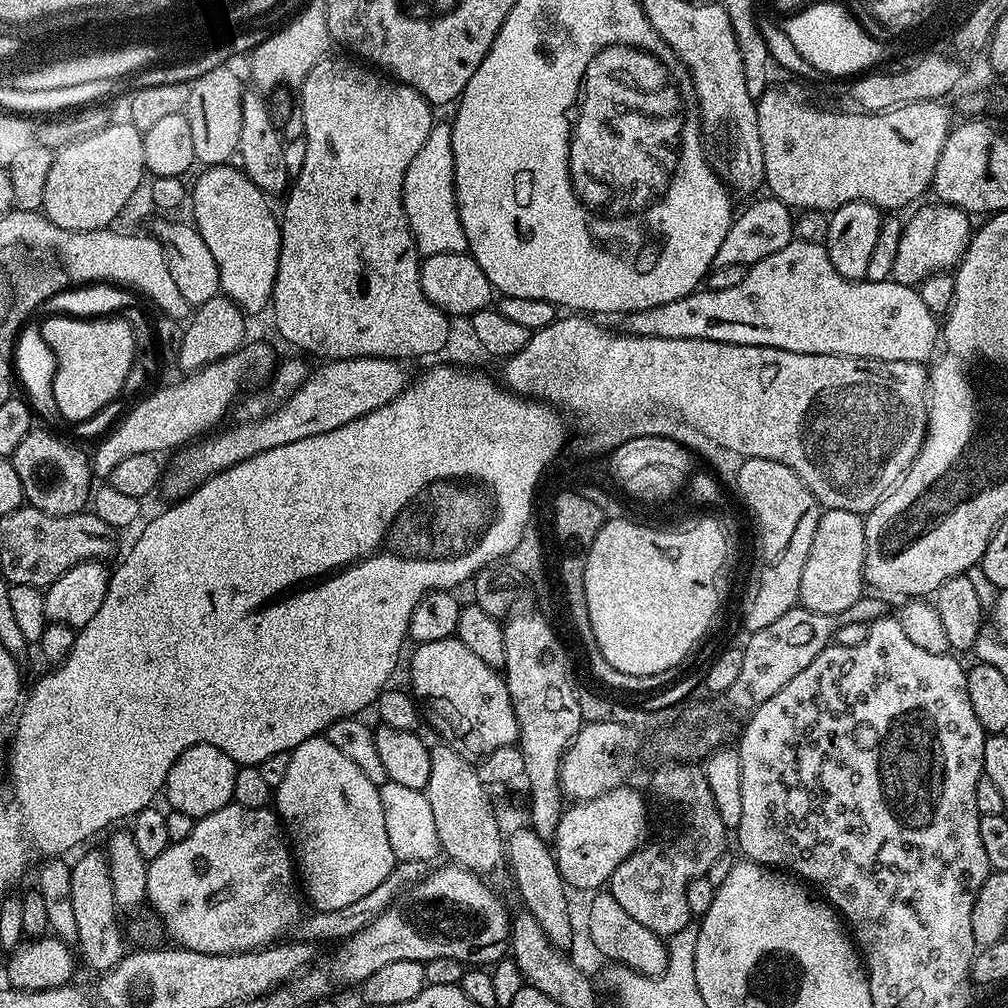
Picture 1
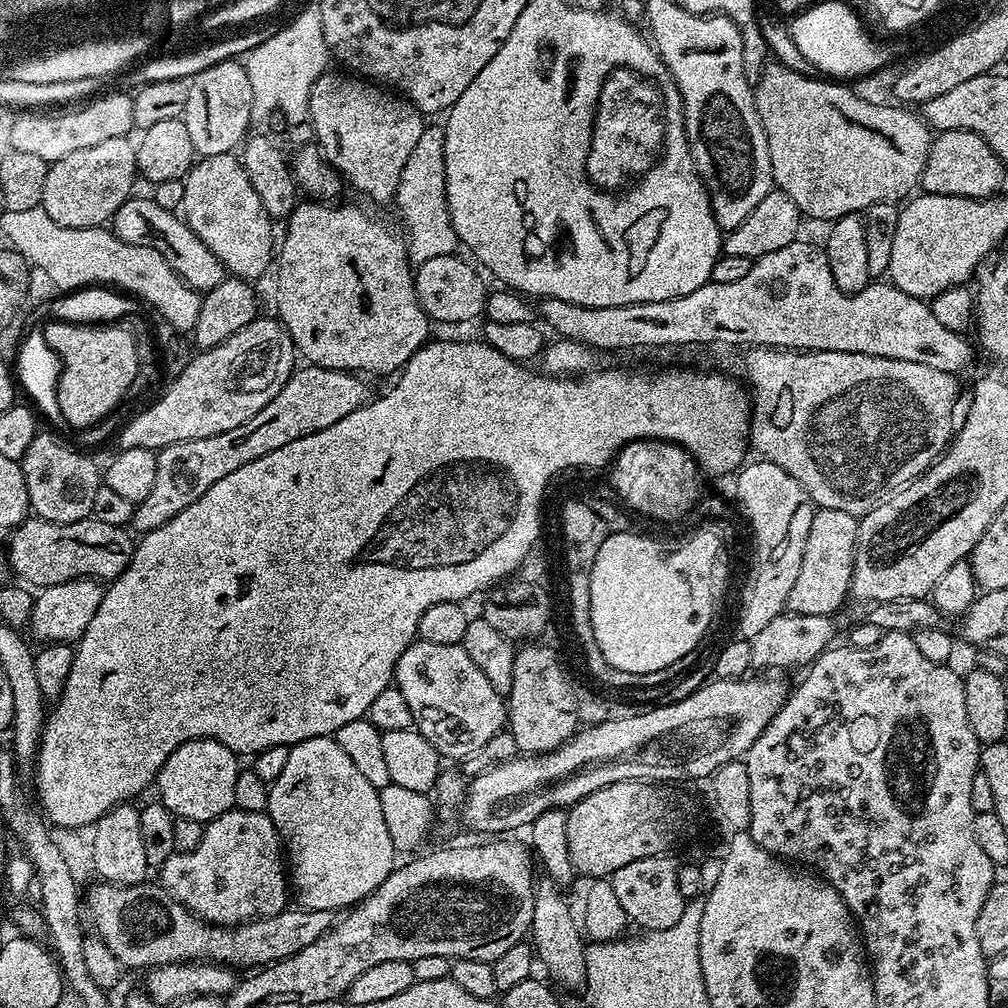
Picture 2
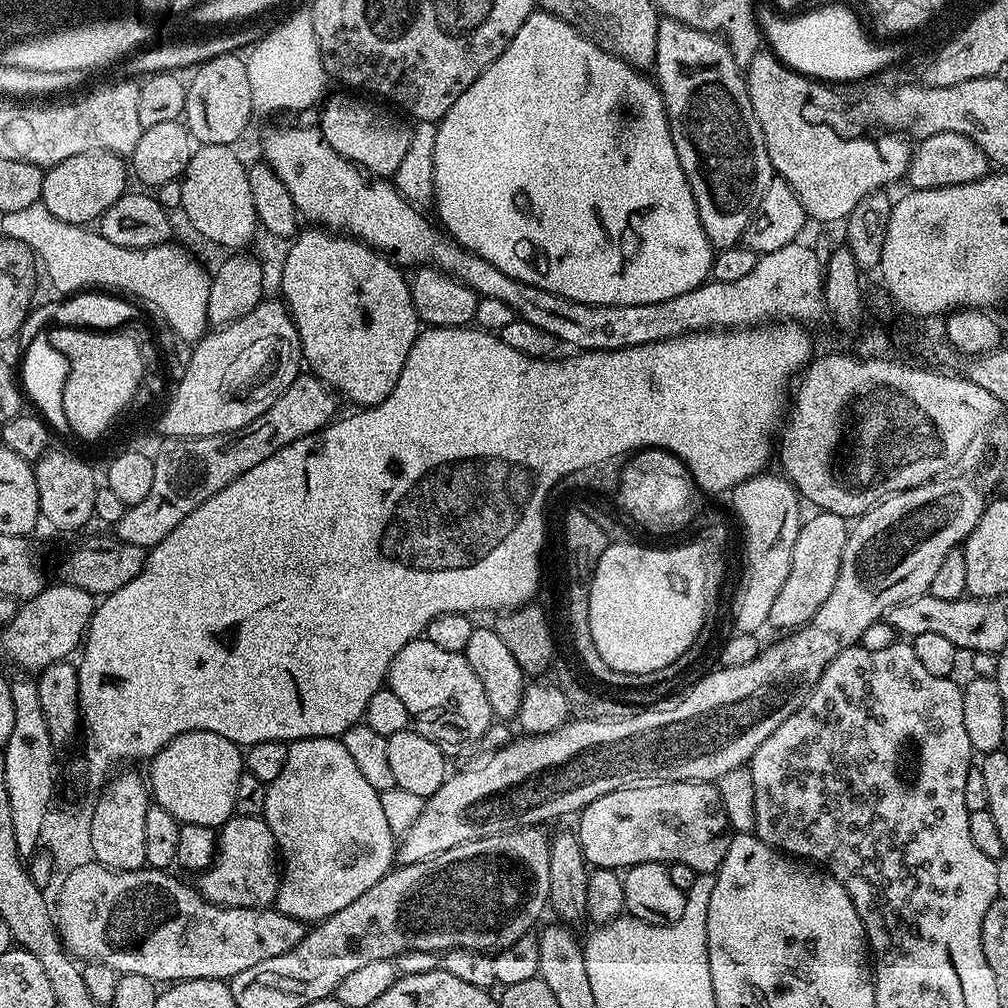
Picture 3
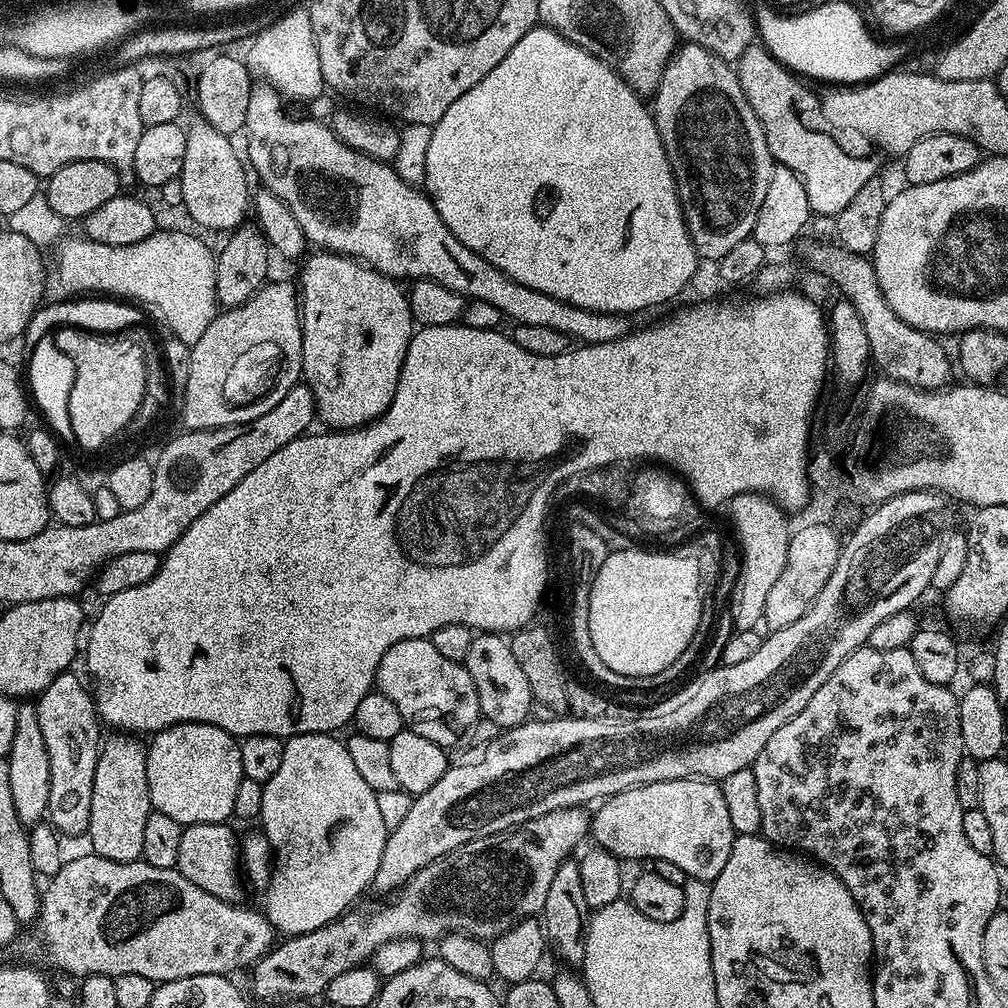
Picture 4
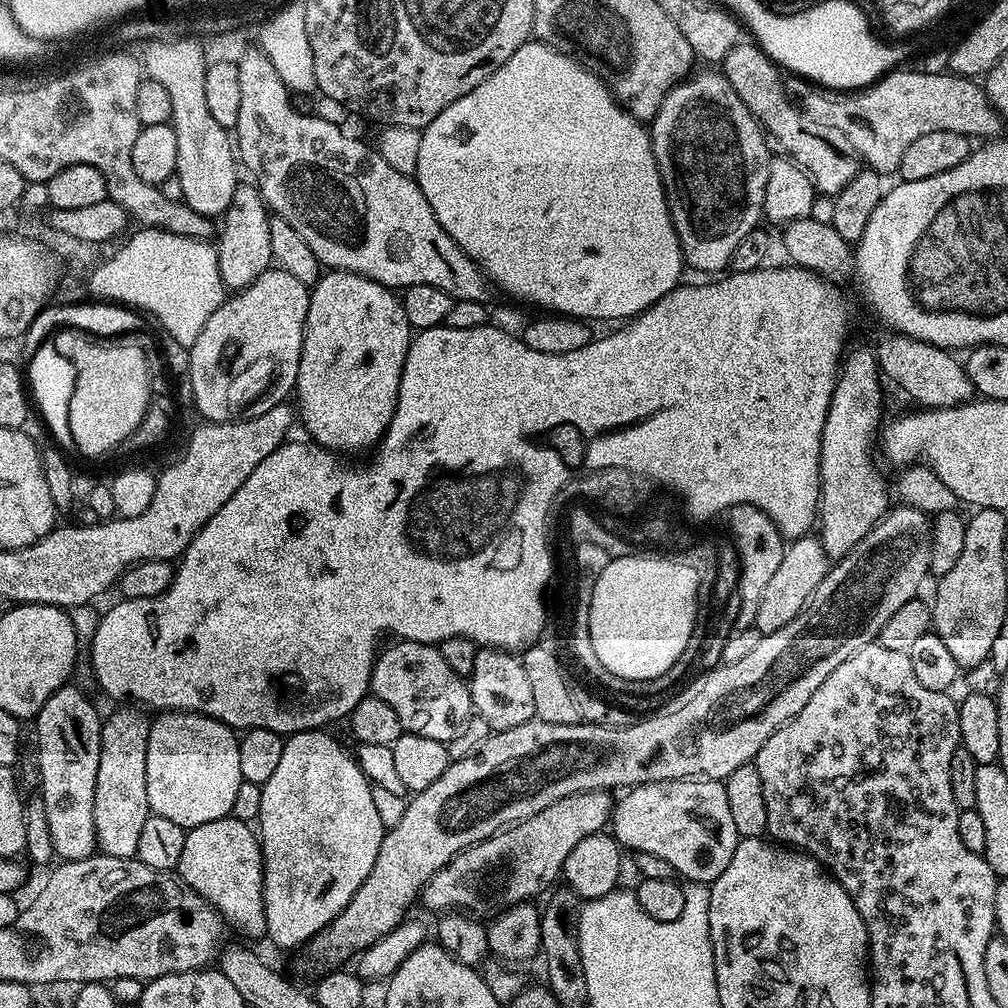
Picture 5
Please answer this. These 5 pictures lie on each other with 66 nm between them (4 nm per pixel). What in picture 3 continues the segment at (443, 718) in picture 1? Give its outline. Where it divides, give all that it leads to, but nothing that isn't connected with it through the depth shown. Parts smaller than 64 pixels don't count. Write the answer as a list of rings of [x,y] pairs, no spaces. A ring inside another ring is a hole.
[[[411,640],[390,662],[386,687],[394,690],[406,705],[411,727],[422,738],[430,738],[445,754],[479,745],[482,734],[494,723],[490,701],[478,674],[470,670],[470,662],[463,652],[441,650],[434,642]]]

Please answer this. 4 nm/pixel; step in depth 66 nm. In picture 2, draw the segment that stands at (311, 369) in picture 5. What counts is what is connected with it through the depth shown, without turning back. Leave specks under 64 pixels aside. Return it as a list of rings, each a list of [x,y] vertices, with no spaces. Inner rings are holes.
[[[300,202],[297,203],[296,209],[293,210],[288,215],[288,219],[286,221],[286,227],[288,229],[284,232],[284,241],[279,241],[278,244],[278,259],[274,264],[274,272],[276,268],[276,312],[275,315],[278,317],[281,324],[284,325],[284,328],[290,334],[290,338],[294,343],[296,343],[297,353],[301,357],[305,356],[305,361],[308,364],[317,364],[320,368],[329,368],[330,370],[338,370],[339,372],[354,372],[357,374],[365,374],[364,372],[369,372],[372,376],[388,376],[391,377],[393,374],[399,373],[400,369],[404,367],[405,362],[418,351],[423,344],[427,344],[430,339],[430,333],[428,333],[428,327],[430,327],[430,321],[428,319],[428,315],[425,314],[424,311],[420,309],[420,303],[418,302],[418,298],[416,297],[416,277],[414,275],[414,265],[411,260],[408,258],[408,246],[407,243],[403,239],[401,241],[398,237],[392,233],[392,228],[388,224],[383,224],[380,220],[375,220],[372,216],[367,216],[366,213],[363,212],[360,208],[332,208],[331,203],[328,202]]]

